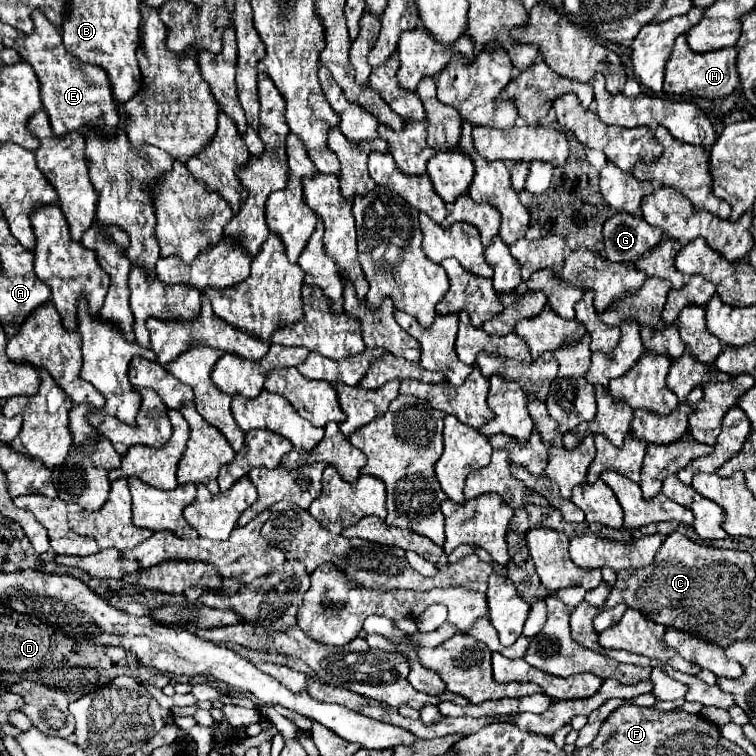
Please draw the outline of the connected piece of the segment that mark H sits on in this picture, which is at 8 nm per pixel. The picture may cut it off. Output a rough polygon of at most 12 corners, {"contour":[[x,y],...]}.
{"contour":[[683,35],[665,65],[667,95],[735,91],[735,47],[695,55]]}

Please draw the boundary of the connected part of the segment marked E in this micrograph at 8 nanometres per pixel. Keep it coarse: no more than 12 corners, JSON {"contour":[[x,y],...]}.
{"contour":[[33,11],[13,49],[37,73],[53,133],[119,127],[107,73]]}

